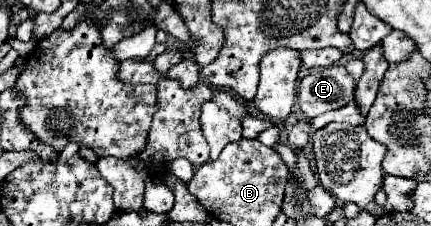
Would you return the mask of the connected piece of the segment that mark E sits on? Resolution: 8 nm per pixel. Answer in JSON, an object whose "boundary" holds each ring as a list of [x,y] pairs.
{"boundary":[[[344,65],[310,69],[308,75],[298,81],[298,107],[306,119],[318,117],[350,103],[354,87],[356,81],[348,77]]]}

